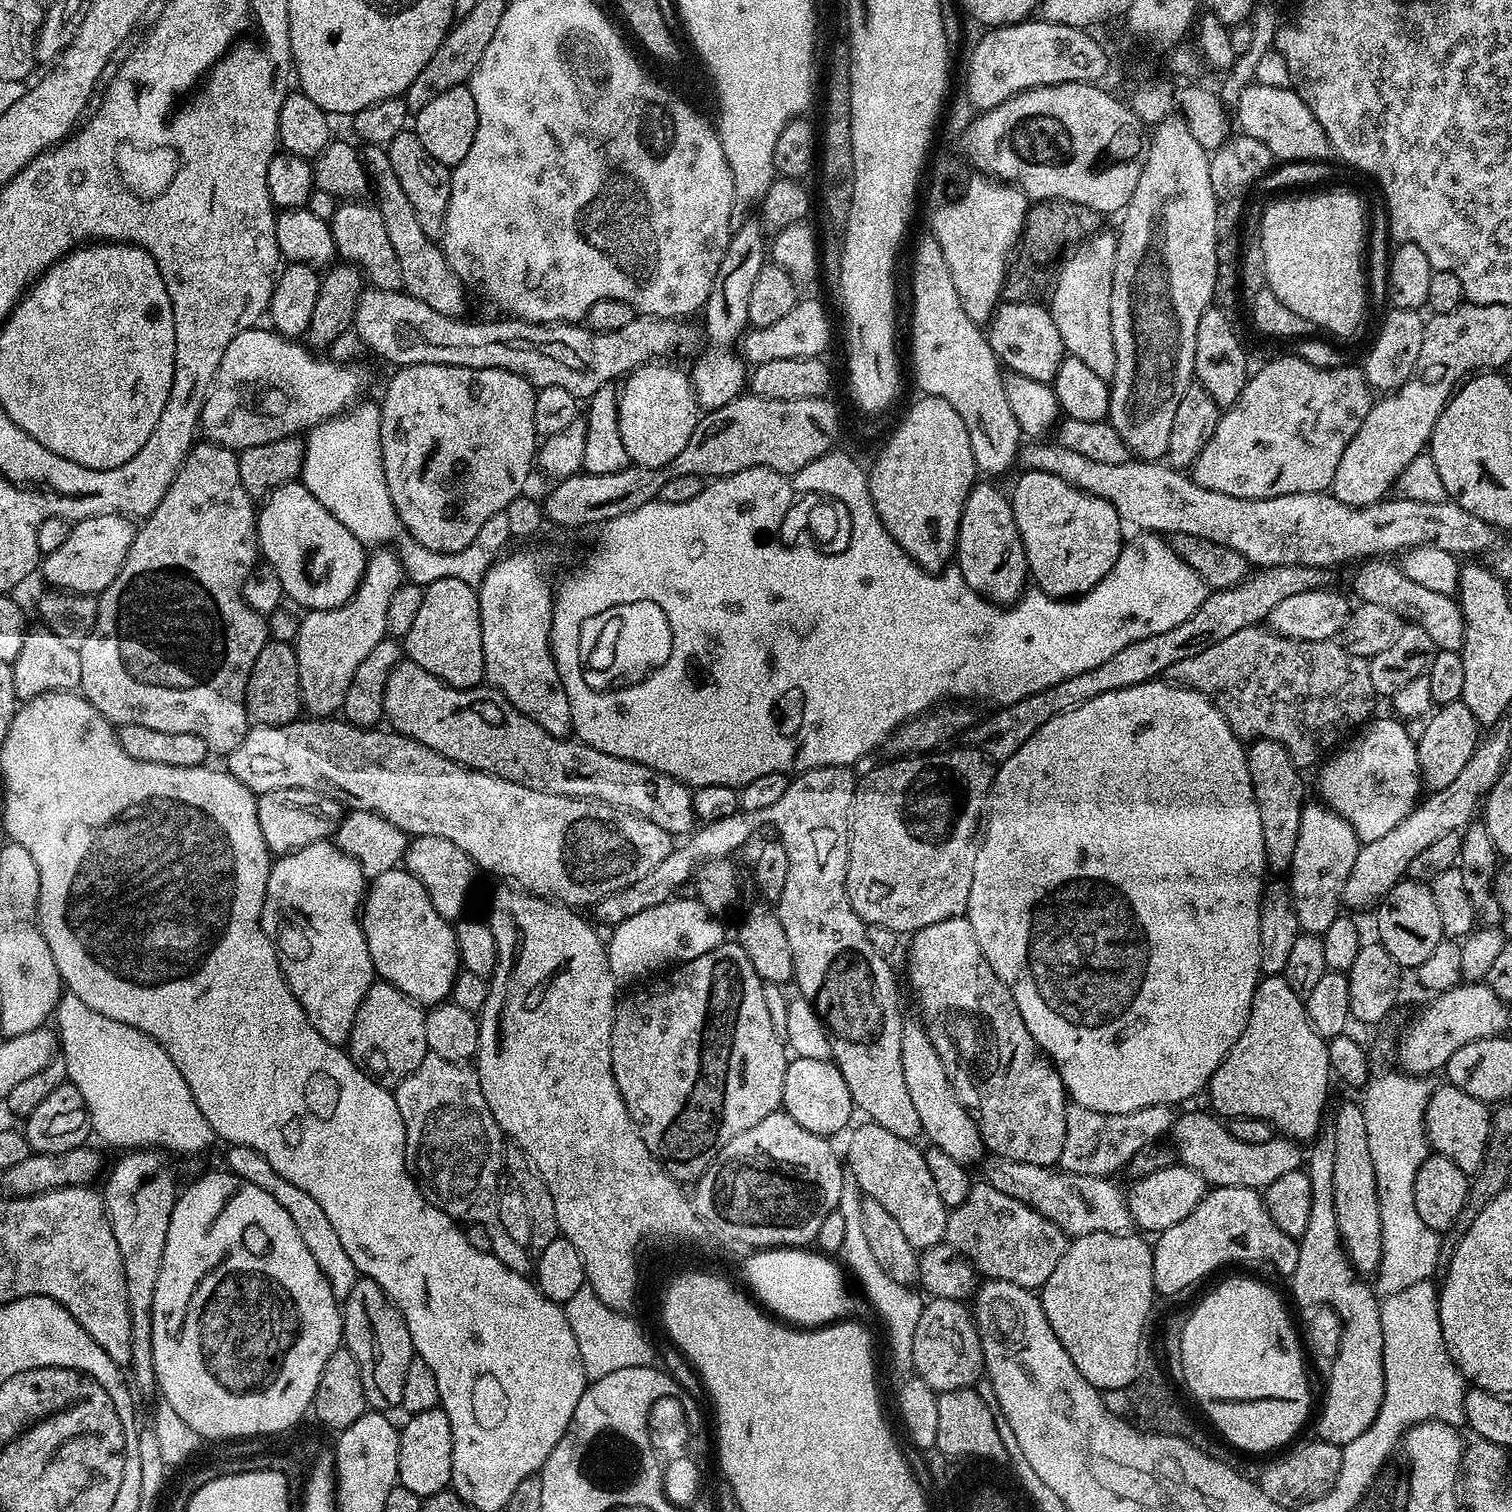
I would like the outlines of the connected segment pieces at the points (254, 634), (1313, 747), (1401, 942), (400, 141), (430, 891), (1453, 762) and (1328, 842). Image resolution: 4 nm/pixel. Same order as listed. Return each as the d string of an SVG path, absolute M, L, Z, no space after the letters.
M211 442L193 443L191 452L184 459L184 465L178 470L178 474L174 478L174 482L170 482L170 490L166 490L166 494L162 498L162 502L158 502L158 506L148 517L137 527L136 537L130 546L130 550L126 554L126 558L122 562L122 570L118 570L118 578L114 578L114 582L110 582L110 586L106 586L106 590L99 593L98 596L98 618L94 622L94 626L90 630L90 634L85 640L80 641L78 651L80 661L82 662L82 682L79 691L91 702L101 714L105 716L113 725L129 724L130 726L150 726L150 730L166 730L166 734L198 734L198 738L202 738L202 742L206 742L209 753L213 757L228 757L238 745L246 738L250 721L248 719L248 711L246 710L246 682L250 682L250 670L254 670L254 658L258 658L258 654L262 654L262 646L267 644L269 637L269 621L265 619L261 613L256 612L243 600L243 584L258 564L258 534L256 533L256 513L257 505L254 503L254 497L246 490L246 486L242 486L242 474L240 473L240 457L231 448L223 448L220 444Z
M1267 626L1238 630L1238 634L1230 634L1230 638L1226 638L1222 642L1217 642L1214 646L1209 646L1206 650L1202 650L1202 654L1194 654L1194 658L1182 658L1182 662L1174 662L1174 666L1168 668L1166 676L1173 684L1179 684L1185 688L1192 688L1195 692L1201 692L1224 715L1226 722L1230 726L1230 730L1234 735L1240 737L1241 741L1251 742L1262 739L1278 742L1292 755L1292 760L1296 763L1297 768L1301 770L1307 770L1323 752L1326 752L1325 754L1331 753L1344 740L1342 739L1343 736L1351 728L1354 728L1353 730L1359 729L1373 715L1373 713L1371 714L1372 707L1378 703L1376 691L1370 682L1370 666L1365 657L1358 654L1350 654L1347 647L1335 639L1291 640L1285 636L1280 636L1277 632L1273 632Z
M1405 878L1385 894L1375 909L1378 943L1388 951L1390 958L1400 964L1401 969L1415 970L1426 958L1430 958L1434 946L1445 939L1442 918L1434 903L1434 894L1427 883Z
M405 130L386 145L390 158L390 166L394 166L394 174L398 174L398 186L402 186L406 198L414 206L414 214L418 214L418 222L422 230L431 240L439 241L444 235L444 219L446 206L450 206L450 182L452 173L449 165L438 162L438 158L426 151L426 146L418 142L415 131Z
M437 836L415 837L409 843L402 864L414 874L414 878L418 878L418 882L422 882L434 910L438 910L444 920L452 922L465 915L464 907L468 904L478 869L466 853L454 846L454 842Z
M1461 699L1452 704L1441 704L1427 717L1422 738L1415 741L1417 760L1420 767L1420 778L1425 789L1437 792L1442 786L1450 786L1458 774L1462 774L1462 766L1470 762L1477 744L1482 739L1481 725L1477 724L1474 714Z
M1305 803L1298 822L1298 842L1294 846L1290 869L1292 905L1301 933L1323 934L1326 926L1341 915L1346 878L1350 878L1350 870L1354 870L1354 858L1358 858L1360 845L1350 822L1333 812L1327 804Z

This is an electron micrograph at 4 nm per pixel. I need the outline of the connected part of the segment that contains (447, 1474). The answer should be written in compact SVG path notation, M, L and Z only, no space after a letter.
M443 1408L413 1412L400 1428L400 1453L398 1454L398 1482L406 1490L414 1490L421 1498L445 1491L452 1482L452 1455L454 1438L450 1434L450 1418Z

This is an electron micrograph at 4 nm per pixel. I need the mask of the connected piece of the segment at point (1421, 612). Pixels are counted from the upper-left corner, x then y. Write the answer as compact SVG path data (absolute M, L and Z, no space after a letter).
M1368 558L1355 565L1356 573L1352 576L1352 588L1360 595L1359 599L1365 604L1374 606L1386 606L1394 615L1400 617L1401 621L1409 624L1419 624L1426 634L1430 634L1430 642L1434 642L1437 649L1445 652L1459 652L1464 642L1464 617L1460 615L1460 605L1452 596L1438 594L1438 590L1426 590L1419 582L1410 582L1406 574L1400 568L1399 563L1388 558Z

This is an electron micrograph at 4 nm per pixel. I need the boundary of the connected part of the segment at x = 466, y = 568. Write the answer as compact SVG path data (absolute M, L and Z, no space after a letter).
M360 402L345 413L333 416L316 425L304 440L304 465L299 479L358 538L365 546L395 546L405 577L413 584L421 586L438 578L462 578L462 582L479 585L494 559L476 543L457 552L435 552L426 550L402 526L396 517L394 502L390 502L390 490L386 490L386 474L382 466L382 446L380 445L380 408L377 403Z

